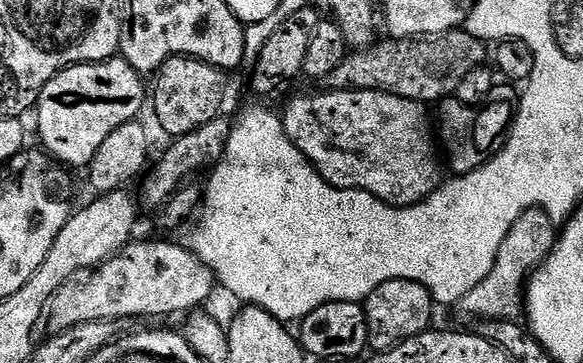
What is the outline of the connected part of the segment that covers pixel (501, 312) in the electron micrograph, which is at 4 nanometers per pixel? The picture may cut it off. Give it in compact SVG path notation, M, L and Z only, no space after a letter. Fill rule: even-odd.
M541 207L528 209L516 221L516 225L512 225L508 237L504 237L504 245L500 245L496 253L492 273L488 273L488 277L484 277L484 281L480 281L480 285L476 285L472 293L468 293L468 297L458 302L457 310L462 310L466 315L474 315L475 320L517 320L524 311L526 285L530 282L530 276L550 256L559 234L559 228L550 220L546 211Z

